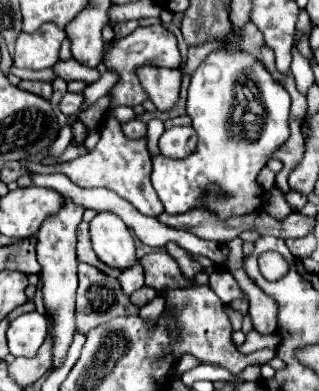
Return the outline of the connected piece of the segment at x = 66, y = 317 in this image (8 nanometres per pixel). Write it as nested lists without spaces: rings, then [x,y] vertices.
[[[66,200],[66,204],[60,208],[58,214],[50,216],[42,228],[38,230],[38,262],[42,266],[42,298],[46,308],[46,318],[50,322],[50,338],[52,338],[52,370],[58,370],[66,356],[68,348],[72,344],[74,334],[74,300],[76,300],[76,288],[78,288],[78,276],[76,276],[76,228],[82,220],[84,208]]]

